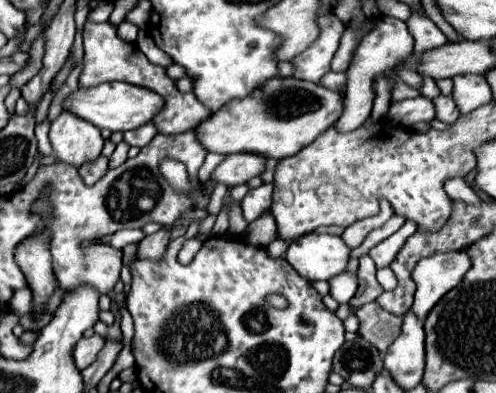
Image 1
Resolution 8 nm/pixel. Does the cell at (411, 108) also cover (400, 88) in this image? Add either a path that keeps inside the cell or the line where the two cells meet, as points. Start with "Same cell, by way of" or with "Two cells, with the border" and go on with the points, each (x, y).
Two cells, with the border (391, 103), (397, 103), (403, 101), (404, 99), (422, 96)

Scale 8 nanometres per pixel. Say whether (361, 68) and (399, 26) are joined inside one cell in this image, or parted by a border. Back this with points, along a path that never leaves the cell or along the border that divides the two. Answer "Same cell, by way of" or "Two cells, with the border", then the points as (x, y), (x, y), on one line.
Same cell, by way of (382, 47)

